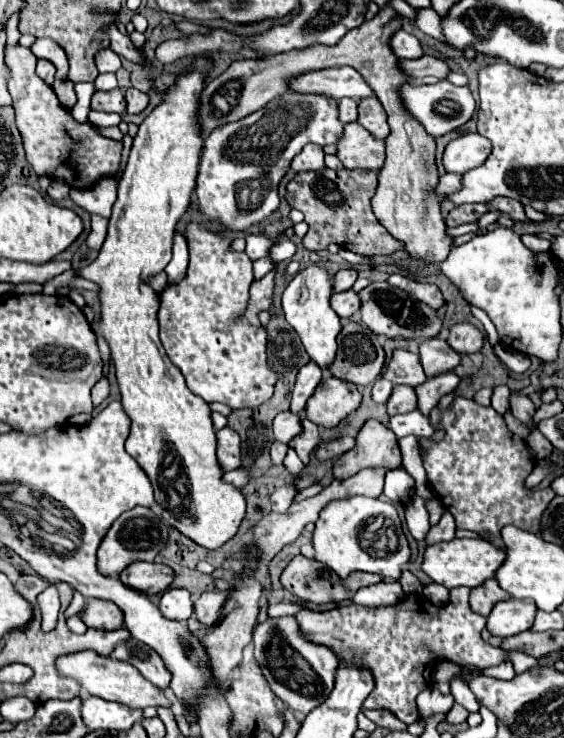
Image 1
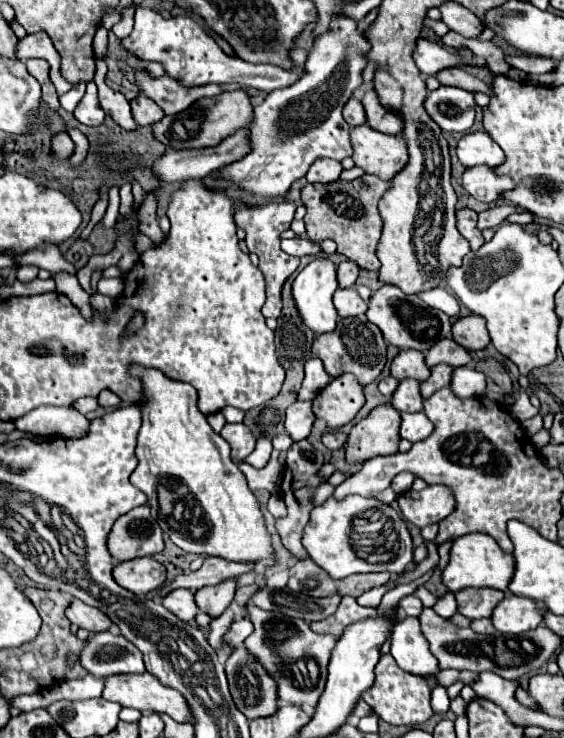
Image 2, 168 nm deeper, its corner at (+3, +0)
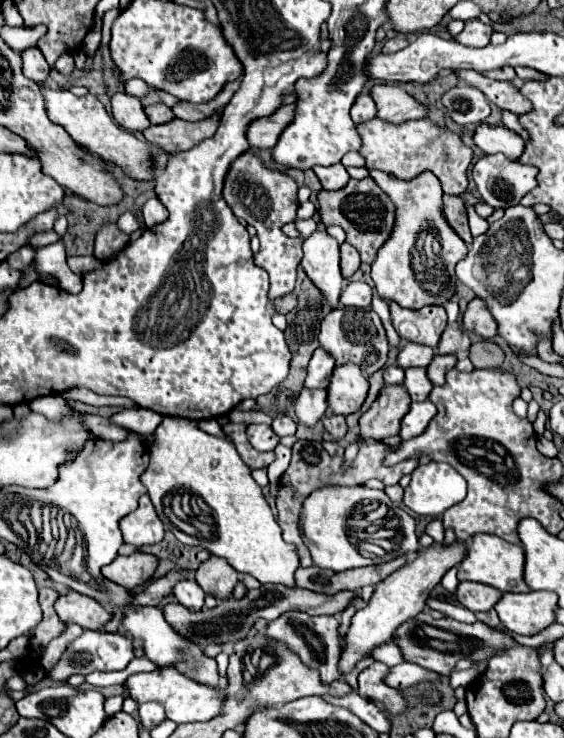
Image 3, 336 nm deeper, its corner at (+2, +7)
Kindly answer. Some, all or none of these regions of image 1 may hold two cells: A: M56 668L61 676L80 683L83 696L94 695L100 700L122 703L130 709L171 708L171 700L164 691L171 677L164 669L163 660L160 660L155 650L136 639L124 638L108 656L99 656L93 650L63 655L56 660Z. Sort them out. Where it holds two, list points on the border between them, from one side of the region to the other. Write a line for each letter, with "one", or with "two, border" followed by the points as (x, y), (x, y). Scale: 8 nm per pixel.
A: two, border (107, 656), (132, 664), (148, 680), (163, 690)

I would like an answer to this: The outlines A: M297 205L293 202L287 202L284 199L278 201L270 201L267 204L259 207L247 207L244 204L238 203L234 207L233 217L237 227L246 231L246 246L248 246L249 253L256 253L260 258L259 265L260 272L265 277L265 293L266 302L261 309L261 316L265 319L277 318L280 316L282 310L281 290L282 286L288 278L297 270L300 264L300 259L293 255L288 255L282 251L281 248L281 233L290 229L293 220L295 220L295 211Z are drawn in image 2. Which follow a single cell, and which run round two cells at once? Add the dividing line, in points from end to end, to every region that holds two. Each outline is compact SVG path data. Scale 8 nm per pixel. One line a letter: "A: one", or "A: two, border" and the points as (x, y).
A: one

